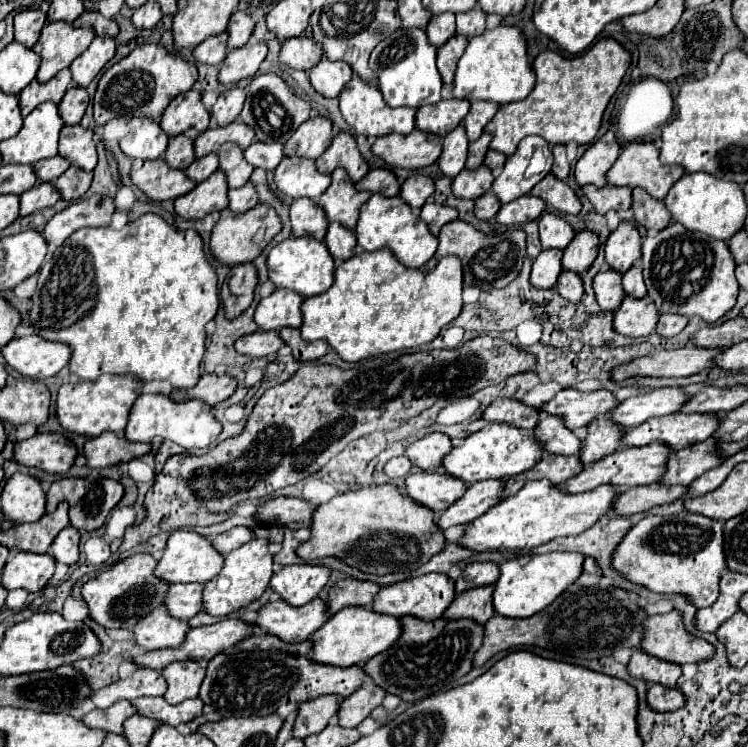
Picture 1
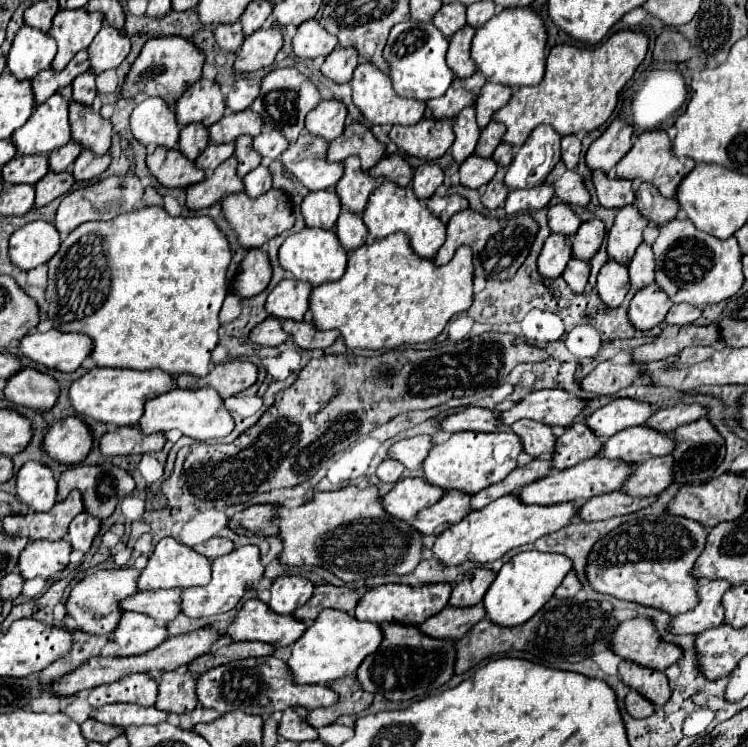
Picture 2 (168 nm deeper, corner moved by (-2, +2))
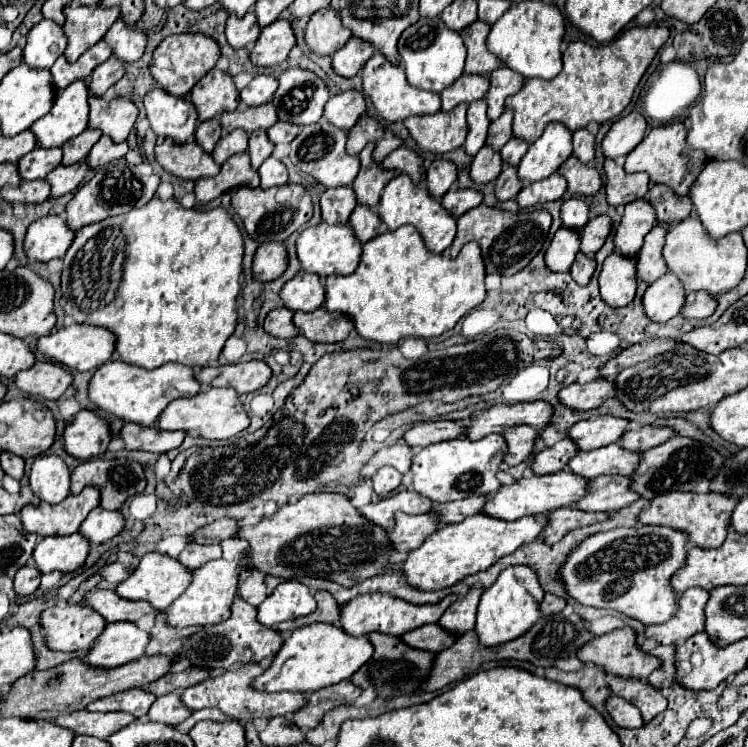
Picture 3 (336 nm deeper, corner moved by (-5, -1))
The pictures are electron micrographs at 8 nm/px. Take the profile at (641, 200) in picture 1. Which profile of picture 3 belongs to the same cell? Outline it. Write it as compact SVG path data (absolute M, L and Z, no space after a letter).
M656 184L648 192L648 200L656 210L658 222L666 222L666 224L674 224L688 218L694 208L690 196L678 196L672 188L664 184Z

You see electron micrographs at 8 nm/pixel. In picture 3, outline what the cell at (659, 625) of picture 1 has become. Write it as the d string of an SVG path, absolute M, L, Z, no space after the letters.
M628 626L592 638L576 652L576 656L586 664L602 666L606 674L620 678L642 680L660 666L654 656L636 648L634 632Z

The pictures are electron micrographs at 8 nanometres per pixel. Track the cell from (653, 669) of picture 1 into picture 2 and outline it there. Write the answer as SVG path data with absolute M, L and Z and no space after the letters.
M621 661L619 675L625 685L639 691L655 705L663 705L671 697L669 679L663 671L655 671L655 669L649 669L631 661Z

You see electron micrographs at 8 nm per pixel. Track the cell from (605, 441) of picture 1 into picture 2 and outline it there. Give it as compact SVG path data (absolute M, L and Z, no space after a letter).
M575 423L559 437L559 445L553 453L557 469L569 469L585 459L591 459L603 449L603 439L593 433L587 423Z

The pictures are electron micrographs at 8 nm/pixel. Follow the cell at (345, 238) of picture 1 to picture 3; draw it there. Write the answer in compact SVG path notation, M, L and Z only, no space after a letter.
M356 206L352 216L350 216L350 226L354 228L356 238L364 244L368 240L372 240L374 236L378 236L378 232L382 230L382 220L376 214L374 208L368 206Z

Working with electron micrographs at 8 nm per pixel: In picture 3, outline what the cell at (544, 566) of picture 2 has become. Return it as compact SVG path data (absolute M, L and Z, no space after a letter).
M508 566L500 572L496 582L482 592L480 604L478 604L478 620L476 620L476 632L482 646L498 646L502 642L510 642L518 636L522 636L530 626L540 618L540 602L544 598L544 592L534 580L534 572L526 566Z

